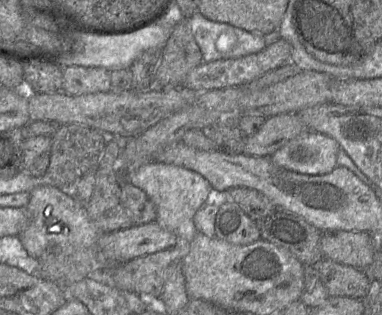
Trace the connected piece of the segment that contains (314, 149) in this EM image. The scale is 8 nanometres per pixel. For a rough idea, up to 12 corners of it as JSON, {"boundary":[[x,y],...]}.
{"boundary":[[306,131],[272,162],[307,175],[337,166],[339,143]]}

